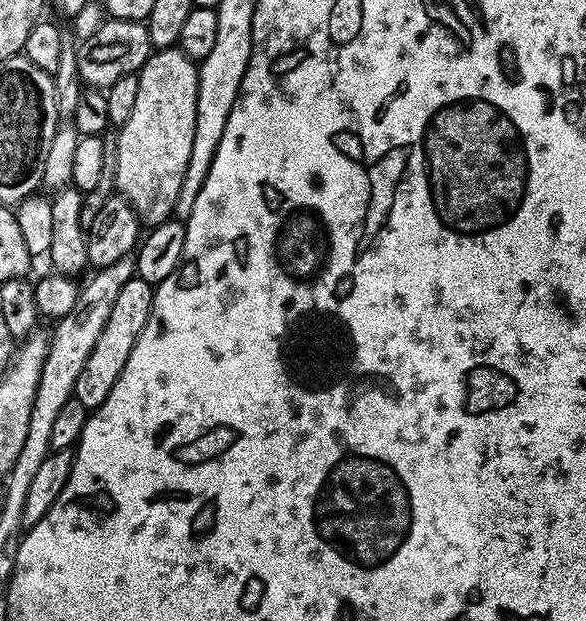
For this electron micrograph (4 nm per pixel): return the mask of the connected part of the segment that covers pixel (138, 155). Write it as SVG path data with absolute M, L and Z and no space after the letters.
M177 47L152 52L138 74L137 104L129 119L118 130L119 143L114 146L117 153L115 188L118 196L133 207L144 226L154 227L174 214L177 195L185 179L185 167L189 167L189 151L193 151L193 127L197 119L197 83L199 66Z

